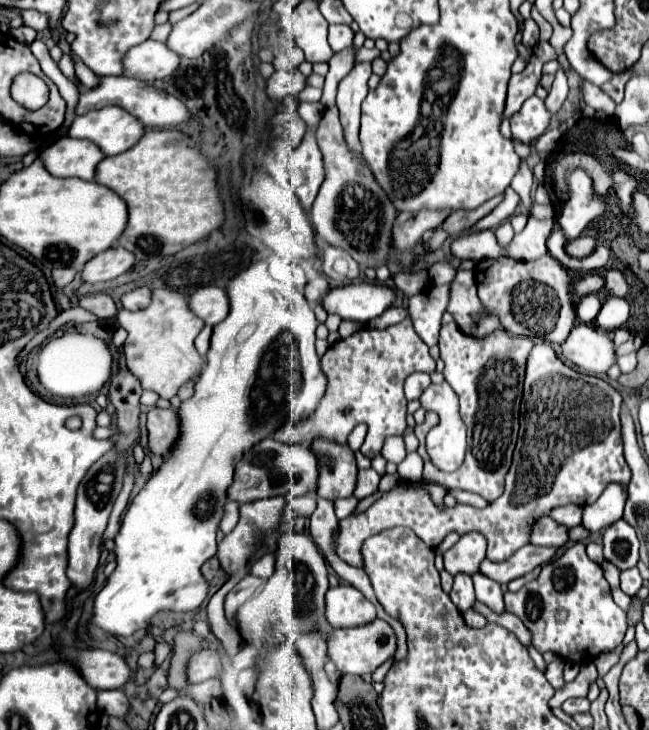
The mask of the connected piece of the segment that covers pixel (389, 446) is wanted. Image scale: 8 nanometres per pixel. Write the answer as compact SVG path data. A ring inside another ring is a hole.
M391 436L391 438L385 438L383 442L383 450L381 450L381 456L387 460L387 462L403 462L405 458L405 444L403 444L403 438L401 436Z

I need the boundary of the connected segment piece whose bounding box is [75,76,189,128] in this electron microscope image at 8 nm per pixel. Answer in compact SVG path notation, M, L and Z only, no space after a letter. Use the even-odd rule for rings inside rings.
M105 76L105 78L101 78L101 84L97 88L83 90L79 96L79 102L75 106L75 114L81 116L81 114L87 114L89 110L99 110L103 106L119 106L149 128L169 128L169 126L179 126L179 124L189 122L187 106L183 106L183 102L179 102L179 98L175 98L151 84L133 80L133 78L125 78L125 76Z

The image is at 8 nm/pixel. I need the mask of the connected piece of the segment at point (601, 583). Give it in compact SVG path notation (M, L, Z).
M573 542L571 546L567 546L561 556L543 564L539 578L531 580L521 590L505 592L505 608L507 608L507 612L519 616L521 622L531 630L533 646L541 654L553 652L553 654L559 654L561 658L573 660L573 662L595 660L601 652L617 648L627 630L625 612L613 602L609 584L603 576L601 566L595 564L593 560L589 560L589 556L585 554L585 542Z

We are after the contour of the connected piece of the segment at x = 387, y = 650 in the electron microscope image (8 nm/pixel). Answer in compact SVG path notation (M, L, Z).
M373 620L359 628L333 628L331 642L327 644L327 658L335 662L341 674L361 676L367 672L375 672L375 668L381 666L393 654L395 654L395 634L391 626L383 620Z

